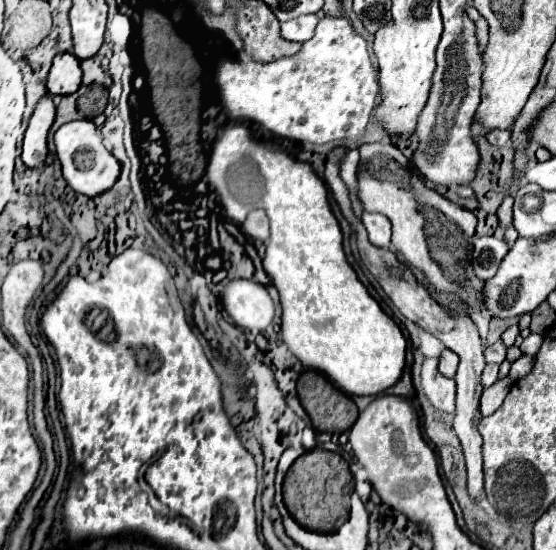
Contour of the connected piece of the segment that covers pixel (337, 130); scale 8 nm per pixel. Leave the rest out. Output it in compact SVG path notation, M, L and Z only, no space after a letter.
M330 16L320 20L314 38L294 56L270 64L222 60L218 84L232 118L258 122L276 136L310 144L360 144L378 94L366 40L354 32L348 18Z

